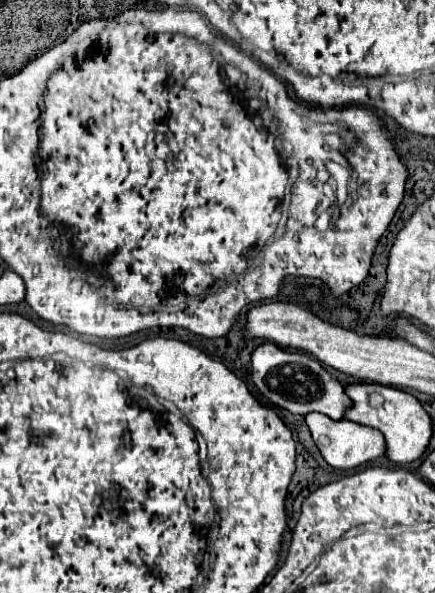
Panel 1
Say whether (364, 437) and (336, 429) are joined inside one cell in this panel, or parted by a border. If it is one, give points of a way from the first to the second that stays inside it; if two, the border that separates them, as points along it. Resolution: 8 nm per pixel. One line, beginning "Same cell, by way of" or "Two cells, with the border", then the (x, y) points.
Same cell, by way of (349, 438)

